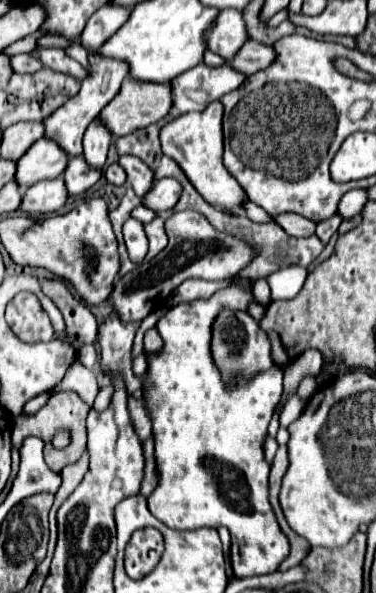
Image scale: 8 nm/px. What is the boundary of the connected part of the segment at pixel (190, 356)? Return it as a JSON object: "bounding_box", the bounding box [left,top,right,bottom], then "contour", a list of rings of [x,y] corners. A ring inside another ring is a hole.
{"bounding_box":[143,287,289,577],"contour":[[[227,287],[217,291],[207,301],[199,299],[171,307],[157,323],[163,347],[157,353],[145,353],[147,373],[143,377],[143,401],[153,423],[155,463],[159,475],[153,493],[147,497],[149,511],[167,527],[179,531],[199,527],[227,527],[233,539],[231,565],[235,577],[273,573],[287,557],[289,549],[289,541],[281,533],[267,499],[269,465],[263,457],[267,425],[283,393],[283,371],[273,365],[271,369],[255,375],[253,381],[237,381],[235,387],[225,389],[209,351],[209,329],[211,321],[215,321],[215,313],[219,313],[223,307],[245,311],[249,301],[253,301],[251,291],[241,287]]]}

